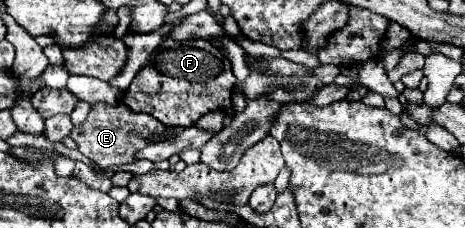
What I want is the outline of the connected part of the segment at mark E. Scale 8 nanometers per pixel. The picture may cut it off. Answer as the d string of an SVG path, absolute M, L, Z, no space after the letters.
M93 104L87 120L79 128L73 128L71 138L77 142L83 156L91 158L101 168L109 168L135 162L135 152L139 152L139 148L145 148L147 144L155 144L165 128L167 126L159 124L153 116L131 112L131 108L127 106Z

